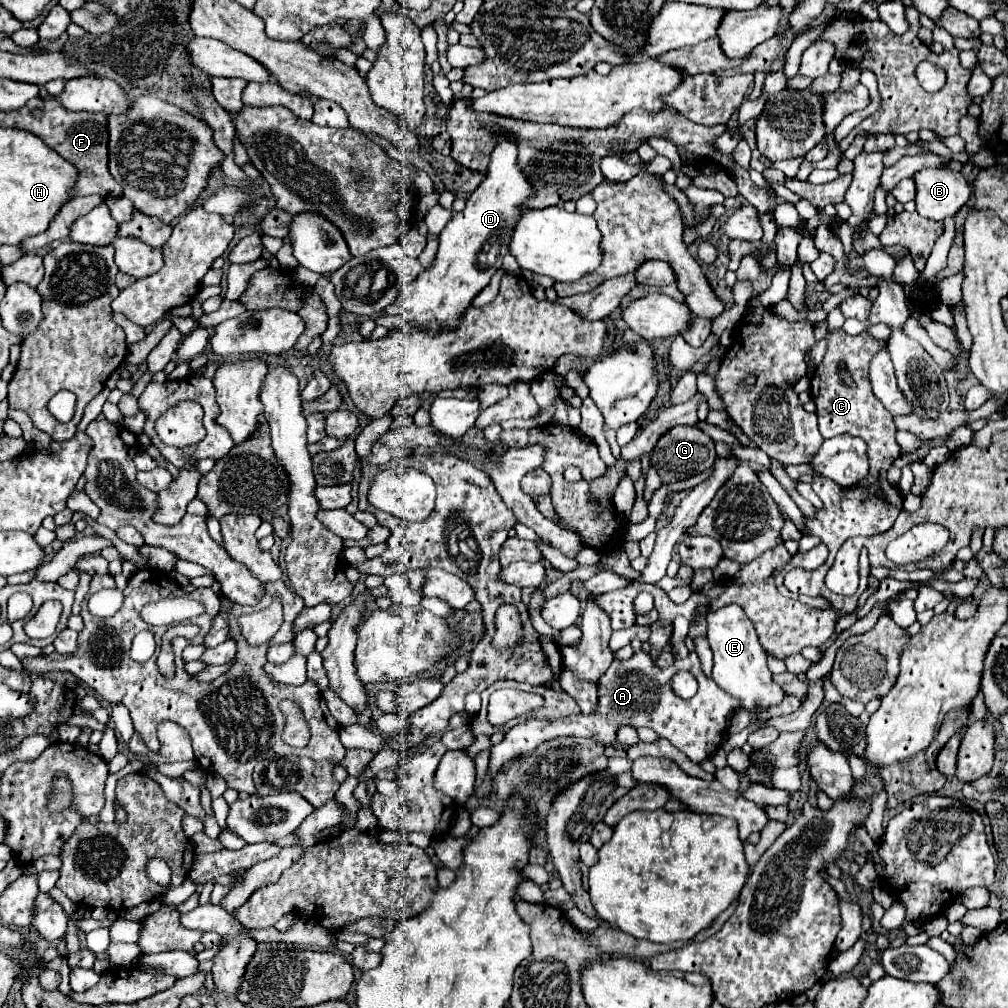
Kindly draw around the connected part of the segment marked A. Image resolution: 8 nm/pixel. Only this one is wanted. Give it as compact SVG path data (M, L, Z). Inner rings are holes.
M641 652L633 654L629 660L613 660L609 670L605 672L605 678L599 682L599 710L591 716L577 714L573 718L557 718L557 720L527 720L523 724L513 726L501 744L495 744L491 748L489 756L489 774L491 780L501 772L501 768L519 758L521 754L531 754L539 744L559 738L559 736L575 736L575 738L593 738L601 744L609 744L615 740L617 726L631 724L633 728L647 726L655 730L659 736L667 738L677 750L681 750L689 760L701 764L707 760L723 742L725 730L727 730L727 716L737 708L737 700L729 698L715 682L703 674L699 658L695 652L689 652L685 660L675 660L669 668L659 668L651 662L651 656ZM679 670L693 672L695 680L699 682L699 690L691 700L683 700L673 692L671 680Z

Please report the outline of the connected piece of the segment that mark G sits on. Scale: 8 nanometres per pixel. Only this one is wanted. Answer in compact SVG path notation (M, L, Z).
M675 426L659 438L657 446L651 452L651 466L657 468L663 484L673 484L709 470L715 458L715 442L705 432L701 432L697 426Z

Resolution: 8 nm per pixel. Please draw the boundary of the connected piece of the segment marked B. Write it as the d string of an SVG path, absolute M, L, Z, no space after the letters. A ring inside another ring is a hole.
M925 168L919 170L913 176L915 184L917 184L917 212L929 220L939 220L943 222L947 216L955 216L971 198L971 184L967 182L967 178L961 172L951 172L951 170L941 170L941 168Z

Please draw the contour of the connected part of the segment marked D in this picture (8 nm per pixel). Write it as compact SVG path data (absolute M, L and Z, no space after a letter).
M499 142L491 152L491 162L483 182L467 198L465 210L455 212L443 228L433 268L425 270L415 282L401 289L393 306L387 306L381 314L401 314L405 322L427 330L457 326L461 312L501 268L503 256L509 252L513 228L527 210L523 204L533 194L535 190L519 166L517 146L513 142Z

